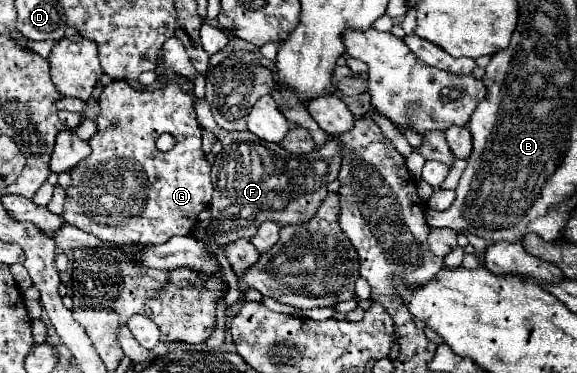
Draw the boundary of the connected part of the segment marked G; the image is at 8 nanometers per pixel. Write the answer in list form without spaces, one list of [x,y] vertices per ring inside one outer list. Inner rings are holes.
[[[170,37],[162,45],[162,53],[166,69],[156,69],[156,73],[168,77],[168,87],[152,93],[140,93],[132,89],[126,81],[112,81],[110,85],[106,85],[98,97],[100,105],[100,115],[96,117],[98,131],[88,141],[92,153],[70,171],[72,183],[66,189],[62,217],[66,223],[106,243],[160,245],[174,235],[190,235],[196,227],[198,213],[206,209],[212,199],[210,163],[206,161],[202,151],[202,133],[200,133],[202,129],[194,117],[192,95],[184,93],[176,83],[176,75],[194,79],[196,71],[192,71],[192,63],[188,63],[188,55],[180,39]],[[160,133],[170,133],[176,137],[176,145],[166,153],[156,149],[156,139]]]

